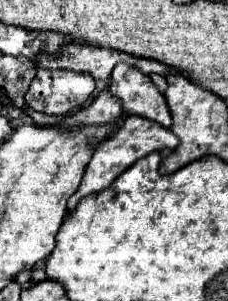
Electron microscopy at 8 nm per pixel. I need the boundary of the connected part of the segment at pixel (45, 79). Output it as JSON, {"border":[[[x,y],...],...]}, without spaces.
{"border":[[[40,69],[26,93],[26,103],[46,115],[66,115],[94,91],[94,79],[66,69]]]}

